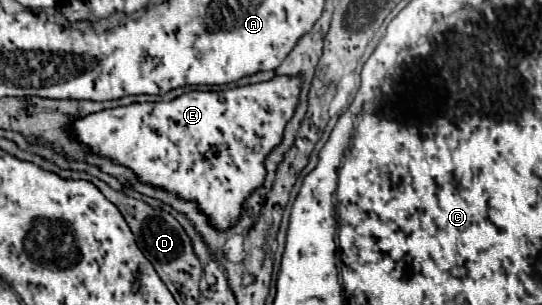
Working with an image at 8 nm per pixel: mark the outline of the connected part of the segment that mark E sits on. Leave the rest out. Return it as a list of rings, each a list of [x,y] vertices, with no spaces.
[[[277,75],[269,81],[241,87],[245,89],[241,93],[237,89],[239,87],[227,91],[191,91],[165,103],[131,103],[125,107],[103,109],[73,119],[71,137],[85,145],[93,155],[107,157],[113,163],[131,169],[141,183],[197,203],[213,229],[227,231],[239,223],[243,203],[265,181],[265,159],[281,143],[285,125],[295,113],[301,93],[301,75]]]

